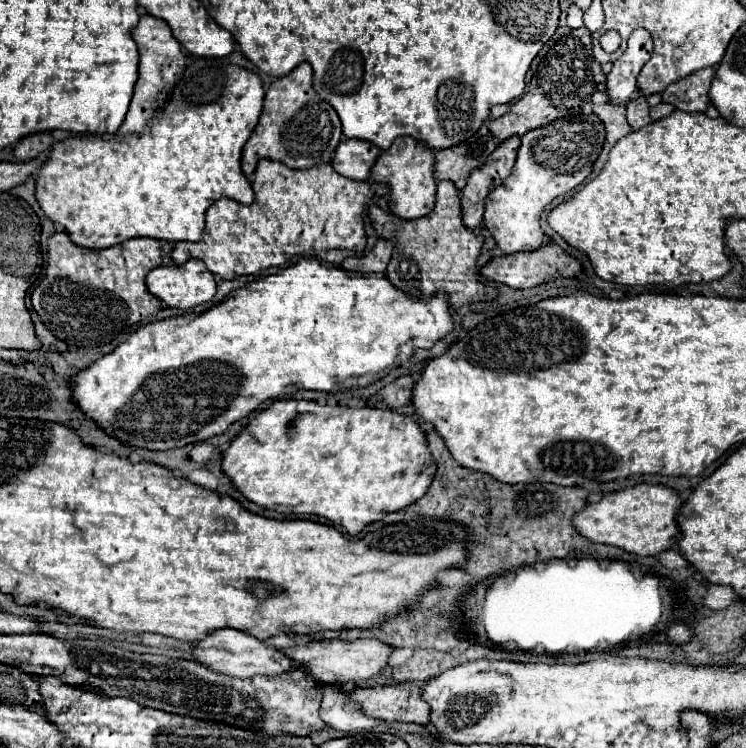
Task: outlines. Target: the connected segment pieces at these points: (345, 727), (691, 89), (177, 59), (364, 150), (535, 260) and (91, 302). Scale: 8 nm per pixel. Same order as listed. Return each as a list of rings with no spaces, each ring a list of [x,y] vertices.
[[[327,684],[323,688],[321,718],[325,720],[327,726],[337,728],[341,732],[371,730],[381,724],[379,720],[365,716],[361,704],[351,700],[347,692],[339,692],[333,684]]]
[[[703,68],[679,82],[673,82],[665,92],[663,100],[673,104],[681,112],[705,112],[709,108],[709,86],[713,80],[713,68]]]
[[[143,14],[141,20],[139,20],[139,24],[131,30],[131,38],[135,40],[137,50],[139,50],[139,78],[135,82],[135,90],[133,90],[133,98],[131,98],[129,112],[125,116],[125,122],[119,128],[117,136],[139,134],[141,130],[145,130],[145,126],[153,118],[155,110],[165,104],[167,94],[169,94],[169,88],[173,84],[169,84],[169,82],[165,82],[161,78],[161,68],[169,68],[173,80],[177,80],[177,72],[181,74],[183,68],[185,68],[185,56],[181,52],[181,44],[173,38],[169,26],[163,20],[153,18],[149,14]]]
[[[345,138],[337,146],[335,158],[331,160],[331,164],[341,176],[363,182],[369,178],[369,172],[375,164],[377,156],[379,156],[379,148],[375,144],[365,142],[365,140]]]
[[[545,244],[545,246],[541,246],[539,250],[533,250],[533,252],[517,252],[517,254],[493,258],[487,266],[483,266],[481,274],[487,280],[501,282],[501,284],[505,284],[509,288],[523,290],[523,288],[541,286],[541,284],[557,280],[557,278],[573,278],[579,270],[581,270],[579,260],[571,258],[569,254],[565,254],[557,244]]]
[[[65,232],[53,234],[47,242],[47,270],[43,280],[35,286],[31,294],[31,304],[39,314],[41,322],[59,340],[69,346],[103,346],[113,342],[121,332],[139,324],[141,320],[153,316],[161,310],[161,300],[155,298],[147,286],[145,276],[149,270],[161,266],[161,246],[153,238],[131,238],[123,244],[105,250],[79,248],[69,240]]]

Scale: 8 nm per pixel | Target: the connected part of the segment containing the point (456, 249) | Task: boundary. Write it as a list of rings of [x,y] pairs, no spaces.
[[[453,182],[437,184],[435,208],[423,218],[401,220],[383,212],[379,206],[369,208],[369,218],[377,236],[395,244],[385,276],[405,294],[427,298],[437,292],[445,292],[449,296],[451,310],[459,310],[463,304],[477,304],[495,298],[495,290],[477,278],[475,262],[483,248],[483,236],[473,234],[469,228],[465,230],[461,220],[459,190],[453,186]]]

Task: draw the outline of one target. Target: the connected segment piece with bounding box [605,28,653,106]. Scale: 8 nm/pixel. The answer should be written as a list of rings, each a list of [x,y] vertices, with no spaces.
[[[637,28],[631,32],[627,50],[613,62],[613,70],[607,74],[607,96],[609,104],[625,104],[637,90],[637,76],[643,64],[651,58],[653,40],[647,30]]]

